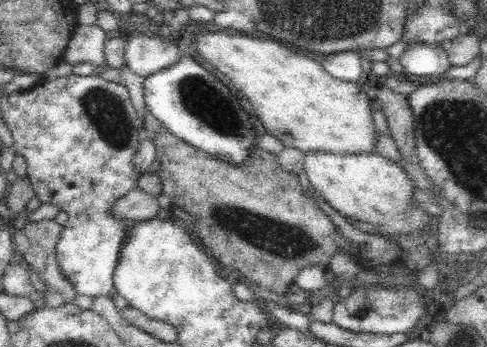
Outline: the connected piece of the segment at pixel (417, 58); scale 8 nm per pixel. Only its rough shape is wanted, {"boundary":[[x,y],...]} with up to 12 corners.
{"boundary":[[409,45],[404,72],[434,77],[450,68],[441,45]]}

